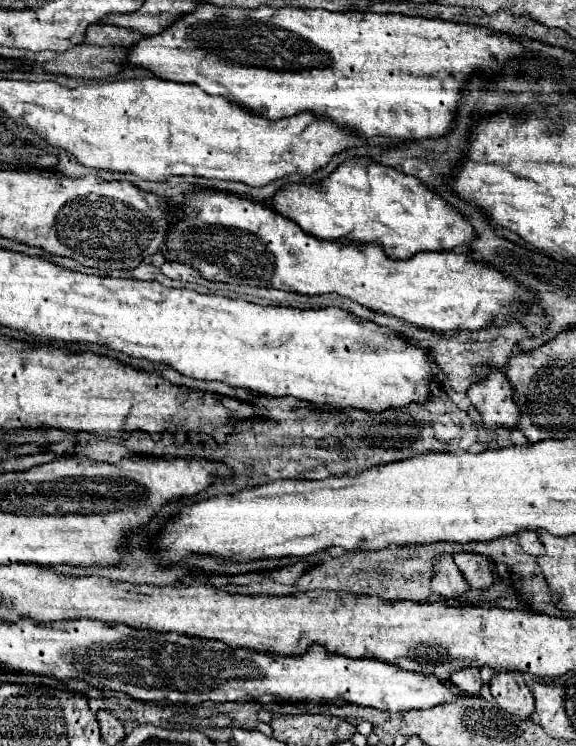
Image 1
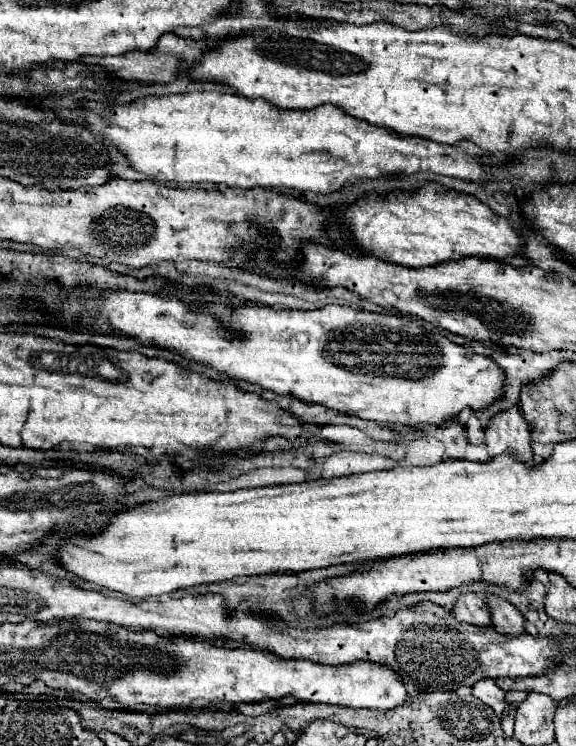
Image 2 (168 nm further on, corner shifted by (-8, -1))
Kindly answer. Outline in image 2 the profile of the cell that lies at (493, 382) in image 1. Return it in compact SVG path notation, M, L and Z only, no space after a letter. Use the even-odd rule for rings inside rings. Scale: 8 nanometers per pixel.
M517 407L501 415L495 415L489 427L485 429L485 445L489 449L491 459L503 455L505 451L513 451L517 459L521 459L525 465L531 465L533 451L529 443L531 443L529 425L525 423Z

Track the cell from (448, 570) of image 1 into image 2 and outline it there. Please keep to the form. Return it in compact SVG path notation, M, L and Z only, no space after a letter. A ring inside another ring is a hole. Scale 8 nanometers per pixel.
M465 593L459 597L459 601L453 609L453 617L457 621L465 621L469 625L479 625L479 627L491 625L491 613L489 613L487 601L473 593Z

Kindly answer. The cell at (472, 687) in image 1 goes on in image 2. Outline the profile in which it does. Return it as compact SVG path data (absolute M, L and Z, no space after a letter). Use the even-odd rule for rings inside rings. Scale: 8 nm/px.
M481 679L473 685L473 695L481 699L485 705L489 705L499 719L503 719L503 713L509 709L509 703L505 701L505 691L497 687L495 679Z

